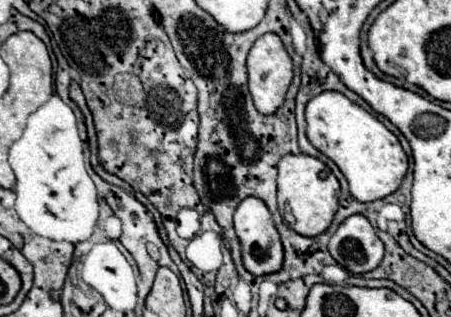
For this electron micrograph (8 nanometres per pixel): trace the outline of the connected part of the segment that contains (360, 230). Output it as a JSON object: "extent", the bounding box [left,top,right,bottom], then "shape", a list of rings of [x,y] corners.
{"extent":[328,215,384,273],"shape":[[[352,215],[340,223],[328,243],[330,255],[350,273],[368,273],[384,257],[384,243],[364,215]]]}

